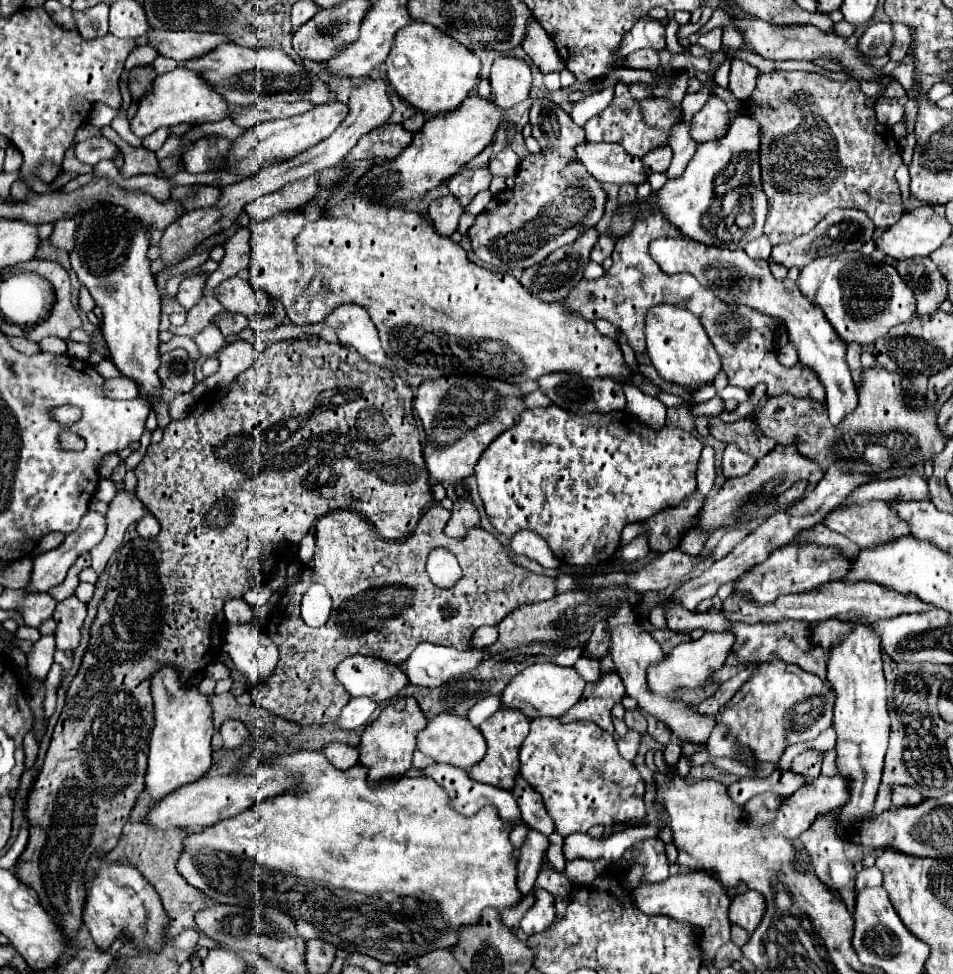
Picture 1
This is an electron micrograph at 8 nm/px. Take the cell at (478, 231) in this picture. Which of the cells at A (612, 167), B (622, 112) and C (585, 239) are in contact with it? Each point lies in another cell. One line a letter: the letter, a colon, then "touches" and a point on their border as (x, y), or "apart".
A: touches (584, 164)
B: touches (584, 133)
C: touches (557, 248)

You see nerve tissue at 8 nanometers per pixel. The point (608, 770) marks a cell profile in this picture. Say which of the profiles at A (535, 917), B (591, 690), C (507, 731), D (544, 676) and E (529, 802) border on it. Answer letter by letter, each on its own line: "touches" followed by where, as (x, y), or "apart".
A: apart
B: touches (585, 720)
C: touches (521, 745)
D: touches (544, 716)
E: touches (541, 798)

